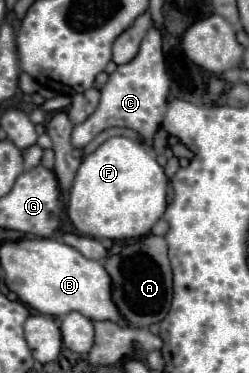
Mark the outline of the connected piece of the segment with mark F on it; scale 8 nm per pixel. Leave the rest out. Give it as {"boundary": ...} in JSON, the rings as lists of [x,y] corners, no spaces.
{"boundary":[[[110,137],[106,143],[102,143],[92,155],[88,155],[82,161],[74,185],[70,189],[68,217],[72,225],[86,237],[94,237],[94,239],[144,237],[150,233],[152,225],[164,215],[166,191],[168,191],[168,179],[164,175],[164,169],[158,165],[156,157],[150,151],[146,151],[140,143],[128,137]]]}

